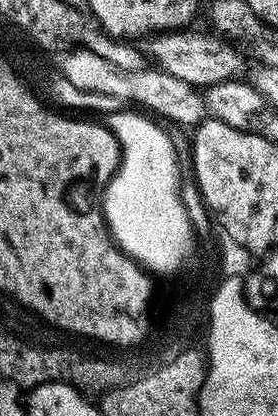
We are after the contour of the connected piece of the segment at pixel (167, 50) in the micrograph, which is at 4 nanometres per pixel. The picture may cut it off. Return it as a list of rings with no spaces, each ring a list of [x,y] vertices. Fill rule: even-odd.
[[[206,31],[207,33],[191,32],[156,33],[146,38],[146,56],[150,60],[152,57],[155,60],[152,62],[169,75],[174,75],[177,79],[185,79],[185,83],[196,87],[234,81],[244,76],[243,57],[245,58],[245,53],[240,46],[211,31]]]

